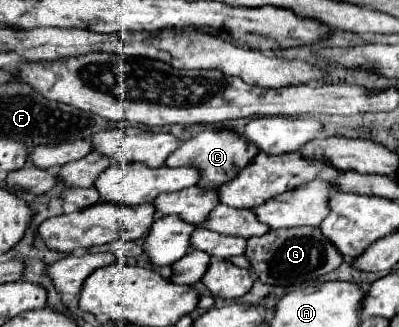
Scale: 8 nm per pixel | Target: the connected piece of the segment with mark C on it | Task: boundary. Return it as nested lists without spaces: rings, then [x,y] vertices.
[[[203,131],[195,135],[193,139],[181,143],[169,157],[167,157],[167,167],[195,167],[201,171],[199,187],[201,189],[217,189],[223,183],[231,181],[241,167],[245,167],[255,155],[257,147],[251,141],[245,141],[243,135],[237,135],[233,131]]]

